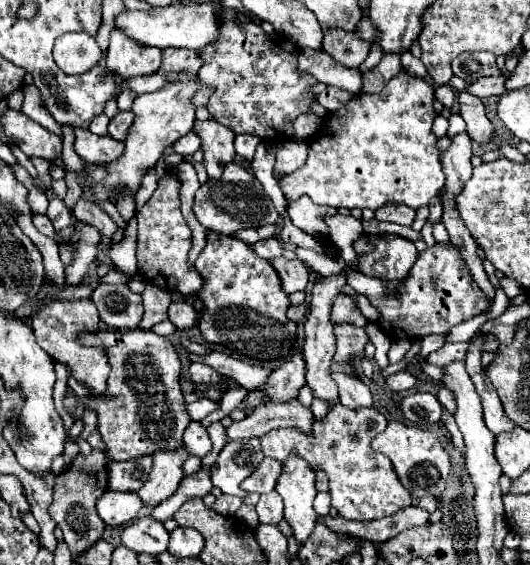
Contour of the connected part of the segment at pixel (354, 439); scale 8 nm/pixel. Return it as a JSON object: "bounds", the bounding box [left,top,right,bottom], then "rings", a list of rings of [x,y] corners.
{"bounds":[260,404,414,522],"rings":[[[338,404],[322,420],[314,420],[312,436],[304,434],[300,428],[280,428],[270,430],[260,440],[264,456],[270,456],[282,464],[288,456],[300,456],[312,470],[322,470],[330,480],[328,494],[332,496],[332,508],[336,508],[346,520],[368,522],[414,506],[412,492],[402,486],[394,466],[390,466],[390,460],[384,454],[374,452],[370,446],[374,436],[386,426],[386,416],[374,406],[346,408]]]}

